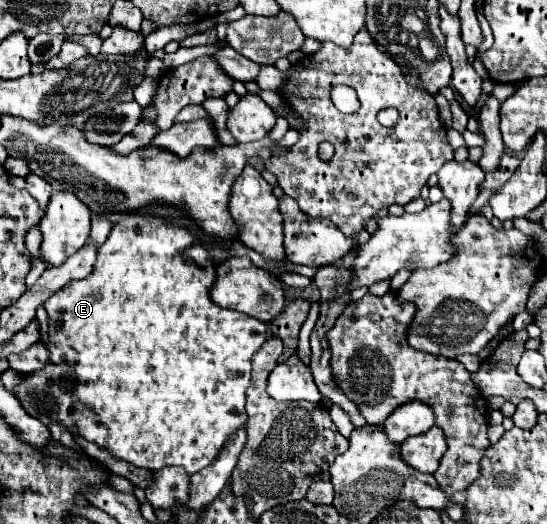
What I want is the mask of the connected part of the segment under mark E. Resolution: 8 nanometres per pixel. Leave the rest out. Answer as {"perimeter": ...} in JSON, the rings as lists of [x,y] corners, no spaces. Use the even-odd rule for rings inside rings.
{"perimeter":[[[129,214],[121,222],[117,222],[107,238],[107,242],[99,248],[97,252],[97,262],[91,272],[91,276],[83,280],[73,280],[63,288],[63,292],[57,292],[47,300],[45,310],[49,314],[49,342],[45,344],[51,352],[51,362],[57,368],[53,376],[39,376],[33,374],[23,382],[17,390],[17,398],[23,402],[23,408],[31,414],[41,418],[57,418],[67,430],[71,426],[79,428],[79,434],[87,438],[89,442],[99,444],[101,448],[107,448],[113,456],[127,460],[135,464],[137,468],[145,470],[159,470],[163,466],[173,466],[179,464],[183,466],[189,474],[199,472],[215,456],[219,454],[219,448],[223,448],[225,440],[231,436],[231,432],[237,432],[239,428],[245,428],[247,422],[247,386],[251,384],[251,356],[263,346],[267,340],[267,324],[261,320],[255,320],[253,316],[243,316],[243,312],[227,310],[211,302],[211,288],[215,284],[215,264],[207,252],[207,248],[197,240],[197,236],[181,224],[175,224],[167,218],[161,216],[151,216],[151,214]]]}

